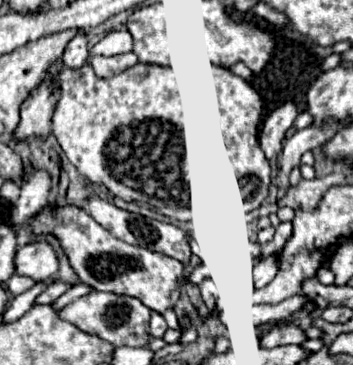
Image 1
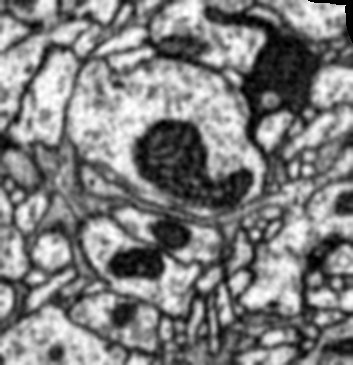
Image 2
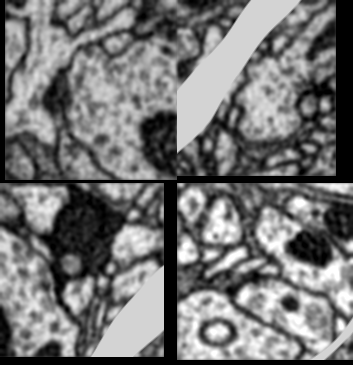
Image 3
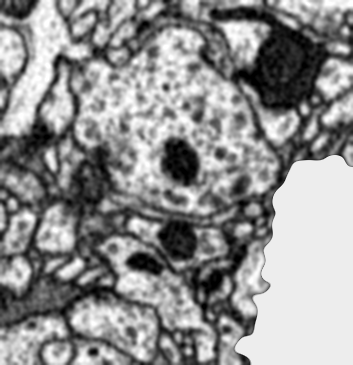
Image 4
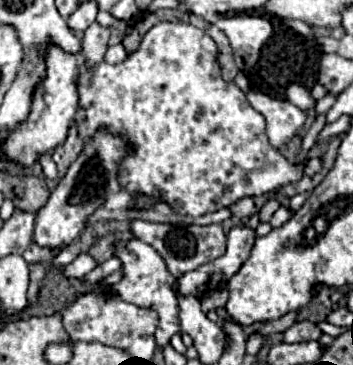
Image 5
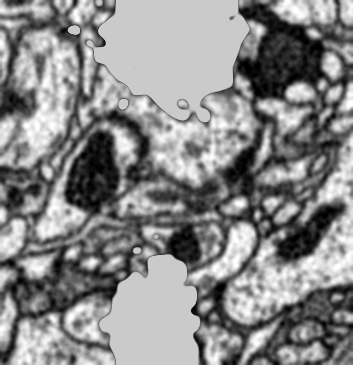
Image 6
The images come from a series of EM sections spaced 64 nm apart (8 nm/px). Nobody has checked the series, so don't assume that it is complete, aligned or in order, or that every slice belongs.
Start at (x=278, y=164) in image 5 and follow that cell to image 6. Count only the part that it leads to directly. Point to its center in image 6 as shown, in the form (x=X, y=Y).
(x=197, y=131)

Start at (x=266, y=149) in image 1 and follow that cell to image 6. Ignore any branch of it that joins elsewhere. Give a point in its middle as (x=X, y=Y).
(x=287, y=118)

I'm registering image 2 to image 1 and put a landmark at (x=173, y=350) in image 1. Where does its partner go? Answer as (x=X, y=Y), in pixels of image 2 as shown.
(x=180, y=349)

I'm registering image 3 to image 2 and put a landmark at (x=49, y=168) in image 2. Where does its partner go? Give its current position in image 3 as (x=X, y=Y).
(x=45, y=156)

